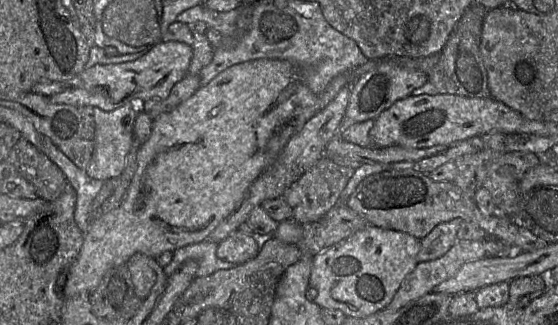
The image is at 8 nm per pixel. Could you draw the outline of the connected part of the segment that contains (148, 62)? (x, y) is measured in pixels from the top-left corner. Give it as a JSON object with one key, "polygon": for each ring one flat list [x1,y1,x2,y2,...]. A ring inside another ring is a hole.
{"polygon":[[159,42,136,60,118,64,97,64,84,69,79,77,83,80,83,89,68,87,49,97,54,104,97,107,103,111,112,111,128,103,143,102,149,99,165,99,172,87,183,79,188,72,192,58,190,46,181,42]]}

